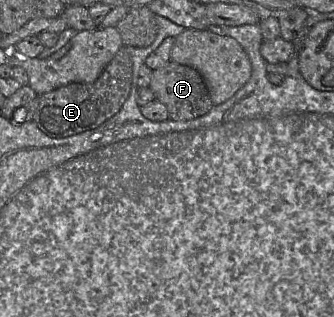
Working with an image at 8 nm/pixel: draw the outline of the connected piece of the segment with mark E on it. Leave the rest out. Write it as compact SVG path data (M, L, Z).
M122 46L93 83L70 83L40 96L33 122L52 138L67 138L97 128L123 107L129 98L133 80L133 63Z

